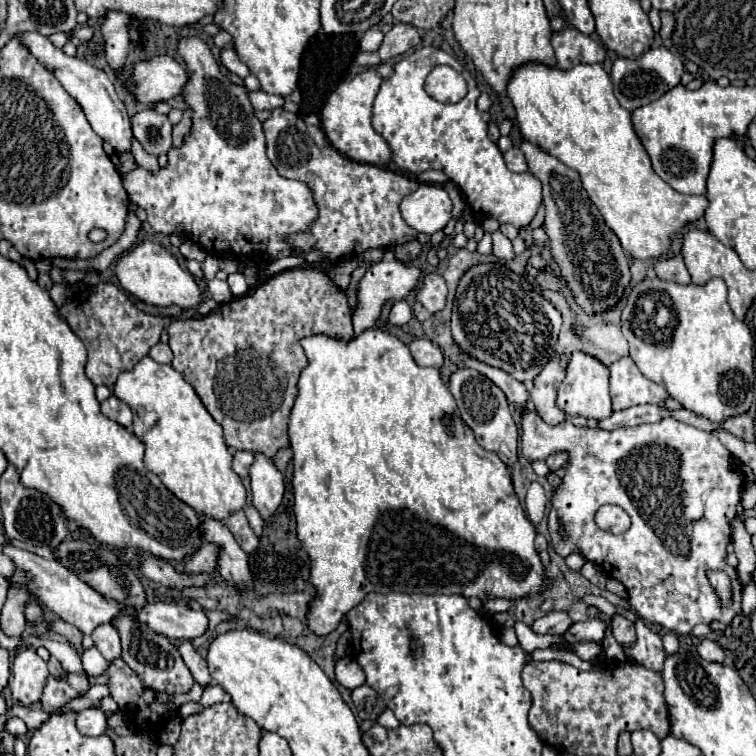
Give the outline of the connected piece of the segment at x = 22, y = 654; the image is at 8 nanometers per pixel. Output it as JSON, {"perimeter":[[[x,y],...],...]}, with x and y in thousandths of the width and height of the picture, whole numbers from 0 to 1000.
{"perimeter":[[[42,854],[34,860],[26,860],[19,870],[16,894],[11,902],[19,926],[32,934],[42,934],[53,929],[63,892],[66,892],[63,878],[48,865]]]}

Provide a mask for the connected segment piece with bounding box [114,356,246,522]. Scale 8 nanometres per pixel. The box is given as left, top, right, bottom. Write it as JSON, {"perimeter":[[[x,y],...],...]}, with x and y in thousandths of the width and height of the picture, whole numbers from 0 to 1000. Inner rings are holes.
{"perimeter":[[[190,471],[177,489],[161,492],[151,511],[151,521],[164,529],[177,548],[175,569],[190,582],[190,614],[209,627],[214,640],[262,680],[296,690],[307,677],[320,675],[325,646],[307,622],[307,595],[299,590],[294,563],[275,548],[259,516],[225,481],[209,481]],[[206,545],[212,550],[204,566],[190,563],[190,550]]]}

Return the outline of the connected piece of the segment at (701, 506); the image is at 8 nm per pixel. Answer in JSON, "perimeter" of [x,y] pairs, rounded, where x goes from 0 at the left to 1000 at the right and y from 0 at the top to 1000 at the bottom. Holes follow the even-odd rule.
{"perimeter":[[[696,542],[690,553],[688,587],[696,608],[720,608],[733,598],[751,601],[749,630],[743,632],[741,646],[733,651],[725,683],[730,720],[741,735],[767,730],[775,741],[794,749],[802,762],[815,765],[828,775],[833,804],[844,815],[897,841],[913,839],[913,833],[926,823],[939,825],[942,820],[952,820],[966,825],[971,820],[971,815],[979,810],[981,770],[976,767],[974,751],[963,749],[958,738],[968,706],[963,685],[974,683],[974,667],[979,664],[984,638],[968,616],[968,601],[944,574],[892,553],[878,553],[873,558],[847,561],[839,566],[815,566],[810,571],[765,566],[754,556],[725,563],[720,556],[714,556],[714,550],[709,550],[706,542]],[[799,667],[815,667],[833,683],[836,696],[825,706],[807,706],[788,696],[786,680]],[[934,754],[958,754],[968,765],[971,796],[966,804],[952,804],[952,796],[934,765]]]}

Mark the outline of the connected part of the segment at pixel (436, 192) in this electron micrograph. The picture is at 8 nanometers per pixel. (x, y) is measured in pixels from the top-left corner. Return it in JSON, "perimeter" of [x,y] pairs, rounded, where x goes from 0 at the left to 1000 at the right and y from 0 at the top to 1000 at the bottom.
{"perimeter":[[[556,243],[529,267],[534,294],[550,307],[574,310],[598,288],[598,265],[585,246]]]}

